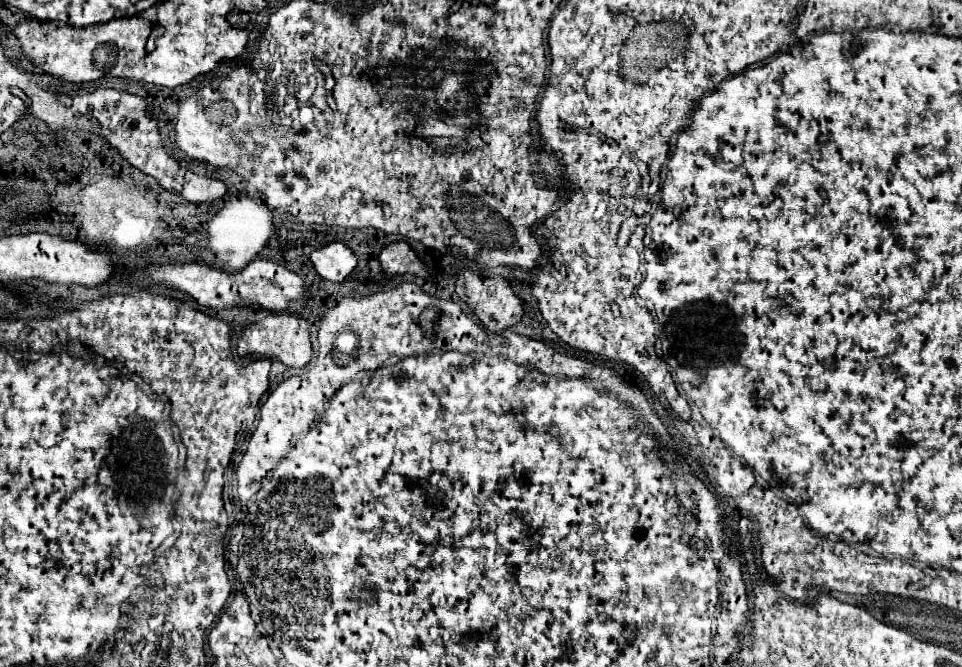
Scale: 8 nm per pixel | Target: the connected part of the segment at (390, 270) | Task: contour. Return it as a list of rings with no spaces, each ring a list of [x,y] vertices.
[[[397,241],[397,243],[389,243],[387,247],[383,247],[381,255],[379,255],[381,267],[387,275],[419,275],[427,281],[431,281],[433,277],[429,275],[427,267],[423,265],[423,261],[415,255],[415,251],[405,243],[405,241]]]

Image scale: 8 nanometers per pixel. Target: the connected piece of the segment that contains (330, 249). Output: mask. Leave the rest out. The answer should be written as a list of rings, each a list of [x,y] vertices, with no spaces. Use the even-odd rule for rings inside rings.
[[[329,243],[327,247],[317,249],[317,251],[311,253],[311,263],[313,263],[315,271],[325,281],[341,283],[357,267],[357,257],[347,245],[343,245],[343,243]]]

